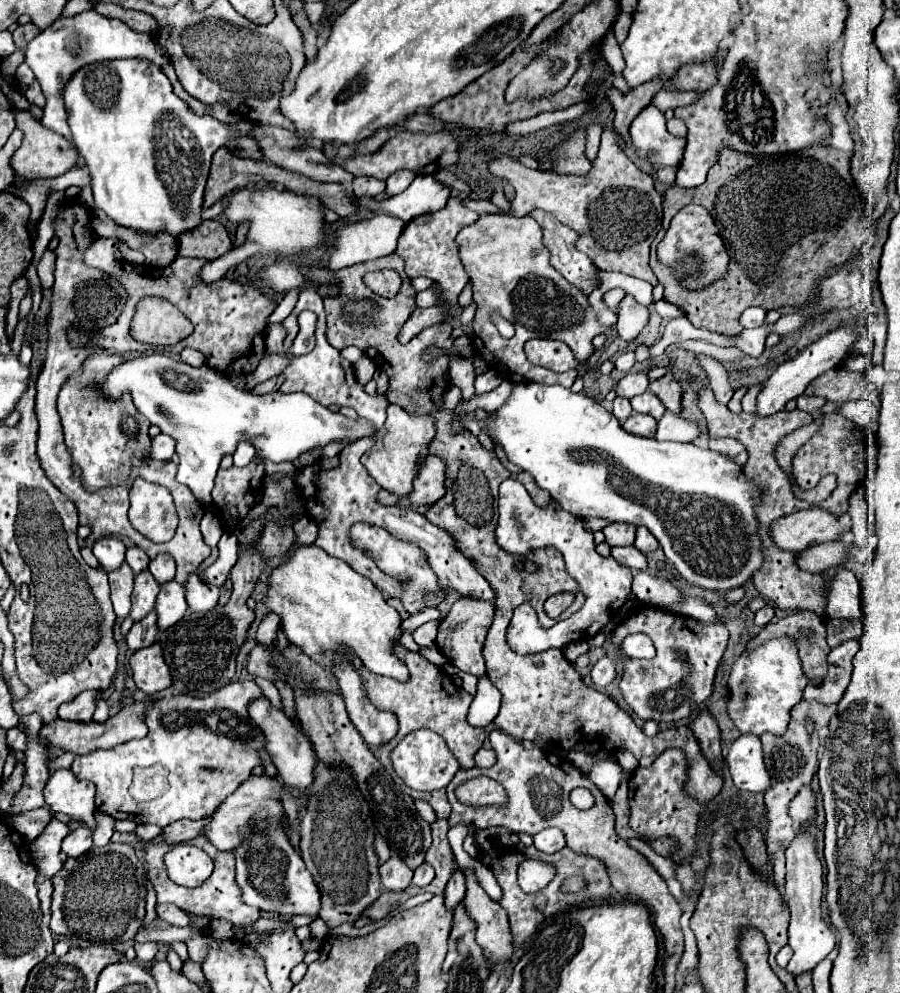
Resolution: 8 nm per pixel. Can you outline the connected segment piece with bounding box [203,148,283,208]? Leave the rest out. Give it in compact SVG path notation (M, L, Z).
M219 148L213 154L211 174L207 178L203 208L213 206L219 198L229 194L235 188L243 188L251 182L275 182L283 184L283 170L271 168L267 170L267 162L263 160L245 160L233 156L227 148Z

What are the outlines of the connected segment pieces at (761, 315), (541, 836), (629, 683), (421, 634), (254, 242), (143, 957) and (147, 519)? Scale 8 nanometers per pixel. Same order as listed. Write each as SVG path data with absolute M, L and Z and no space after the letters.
M759 307L747 308L741 315L743 328L759 328L764 325L766 311Z
M545 828L539 834L535 834L533 840L533 846L545 854L553 854L565 848L565 834L559 828Z
M645 604L635 608L623 622L629 622L631 634L647 634L657 648L657 656L653 660L627 660L619 682L625 702L641 720L681 720L711 696L713 678L729 638L725 624L697 622Z
M427 622L427 624L419 626L413 632L413 640L419 646L433 646L435 644L435 636L437 636L437 622Z
M259 188L255 192L249 190L239 190L233 194L229 206L225 208L225 216L229 222L241 224L243 220L251 222L247 240L218 259L208 261L201 270L199 270L199 280L205 284L213 284L221 279L231 266L243 262L249 256L255 254L279 254L279 256L293 256L299 254L301 250L315 248L321 244L323 238L323 214L321 206L315 198L309 196L299 196L287 190L271 190L271 188Z
M135 942L133 948L135 948L135 952L137 952L137 962L145 964L145 962L151 962L151 960L155 958L159 944L157 944L157 942L143 942L143 944Z
M133 478L129 488L129 522L153 542L167 542L177 528L177 512L167 488Z

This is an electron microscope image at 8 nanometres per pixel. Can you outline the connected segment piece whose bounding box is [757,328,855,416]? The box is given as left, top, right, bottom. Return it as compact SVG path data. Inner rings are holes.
M837 328L837 330L829 332L829 334L825 334L823 338L819 338L817 342L809 344L809 346L807 346L799 356L795 356L793 360L783 362L783 364L773 372L773 376L765 382L763 390L759 392L759 396L757 396L757 414L759 414L759 416L769 416L769 414L781 412L783 406L785 406L789 400L793 400L793 398L797 398L797 396L801 396L801 394L805 392L805 388L809 386L811 380L815 380L815 378L821 376L823 372L835 368L835 366L841 362L841 358L847 354L847 350L851 348L853 342L855 342L855 334L853 334L851 328L849 328L849 330L847 330L847 328Z

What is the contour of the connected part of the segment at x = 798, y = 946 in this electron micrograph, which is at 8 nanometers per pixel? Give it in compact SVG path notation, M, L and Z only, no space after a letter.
M811 786L801 788L801 792L789 804L789 816L799 826L793 844L787 848L787 884L785 892L789 896L789 910L791 910L791 924L789 924L789 946L793 948L793 958L787 964L791 974L801 974L805 970L813 970L833 948L835 948L835 934L823 922L821 916L821 898L823 898L823 870L821 862L815 856L815 840L809 832L815 816L815 796Z

